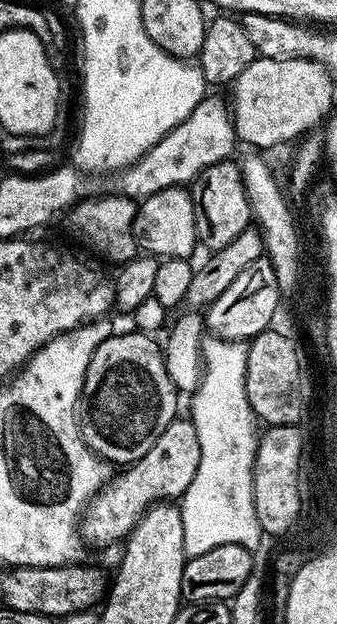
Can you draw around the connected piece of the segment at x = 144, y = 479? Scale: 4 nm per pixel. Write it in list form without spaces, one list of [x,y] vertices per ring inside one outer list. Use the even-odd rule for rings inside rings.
[[[175,418],[168,426],[168,430],[164,430],[164,434],[156,438],[156,446],[152,446],[152,450],[148,450],[144,458],[140,458],[125,470],[119,471],[122,473],[115,480],[107,479],[95,494],[94,499],[86,505],[80,521],[80,535],[83,541],[87,545],[95,544],[98,548],[104,547],[105,544],[114,544],[117,540],[118,543],[125,541],[130,531],[136,526],[136,522],[140,522],[142,515],[153,504],[174,502],[183,496],[188,486],[192,486],[192,478],[196,478],[196,466],[200,466],[200,438],[196,438],[196,426],[189,418]]]

